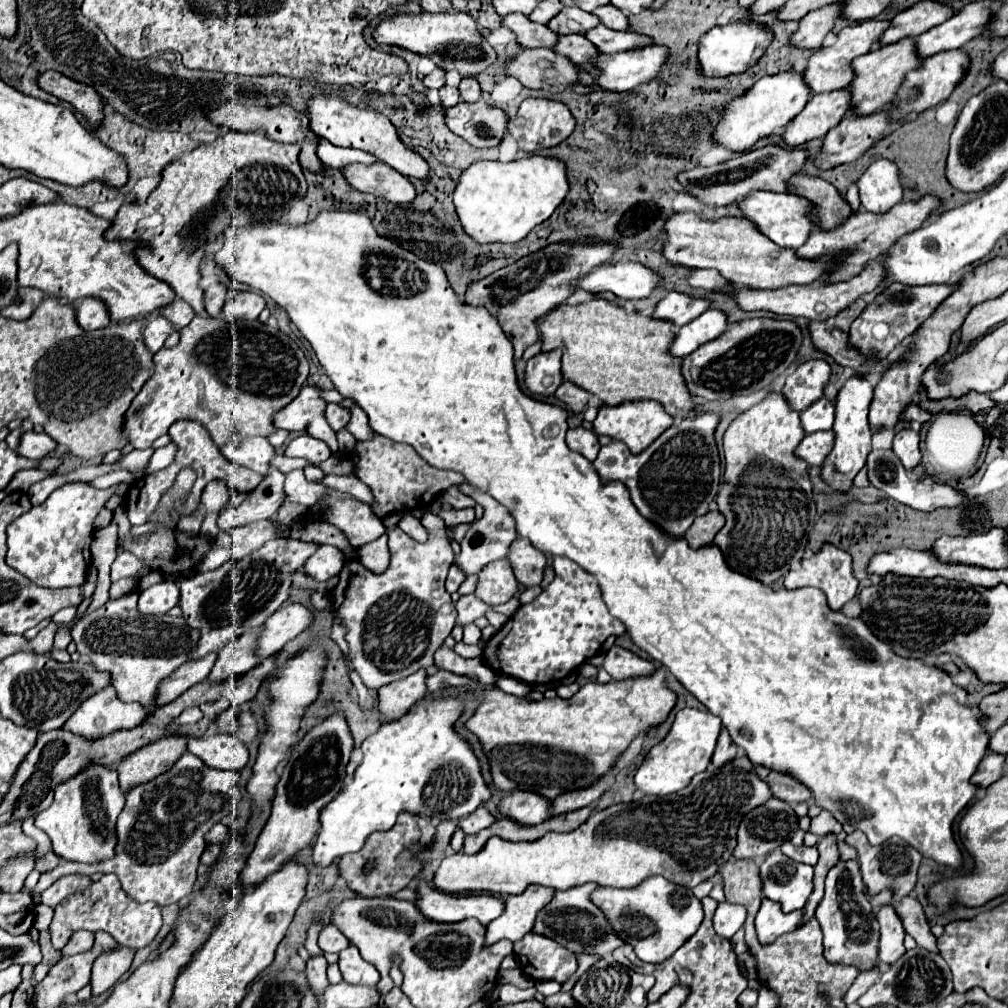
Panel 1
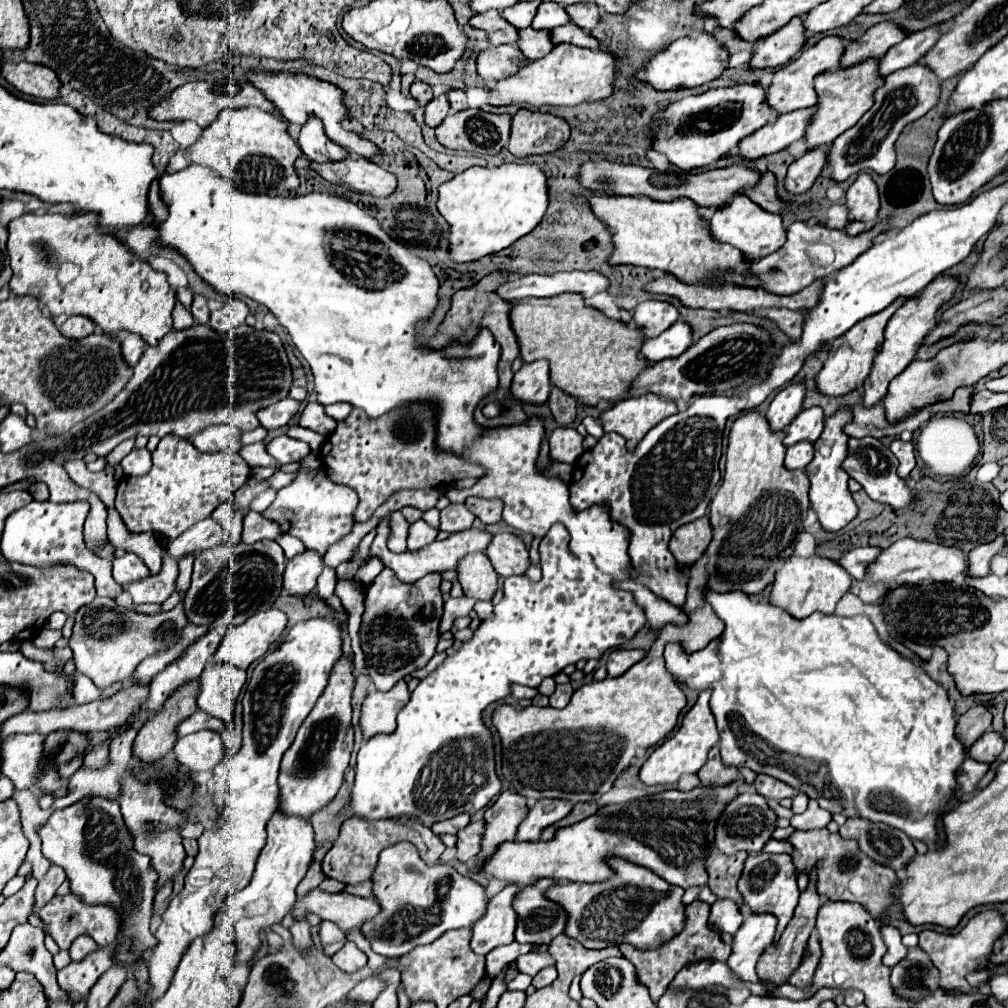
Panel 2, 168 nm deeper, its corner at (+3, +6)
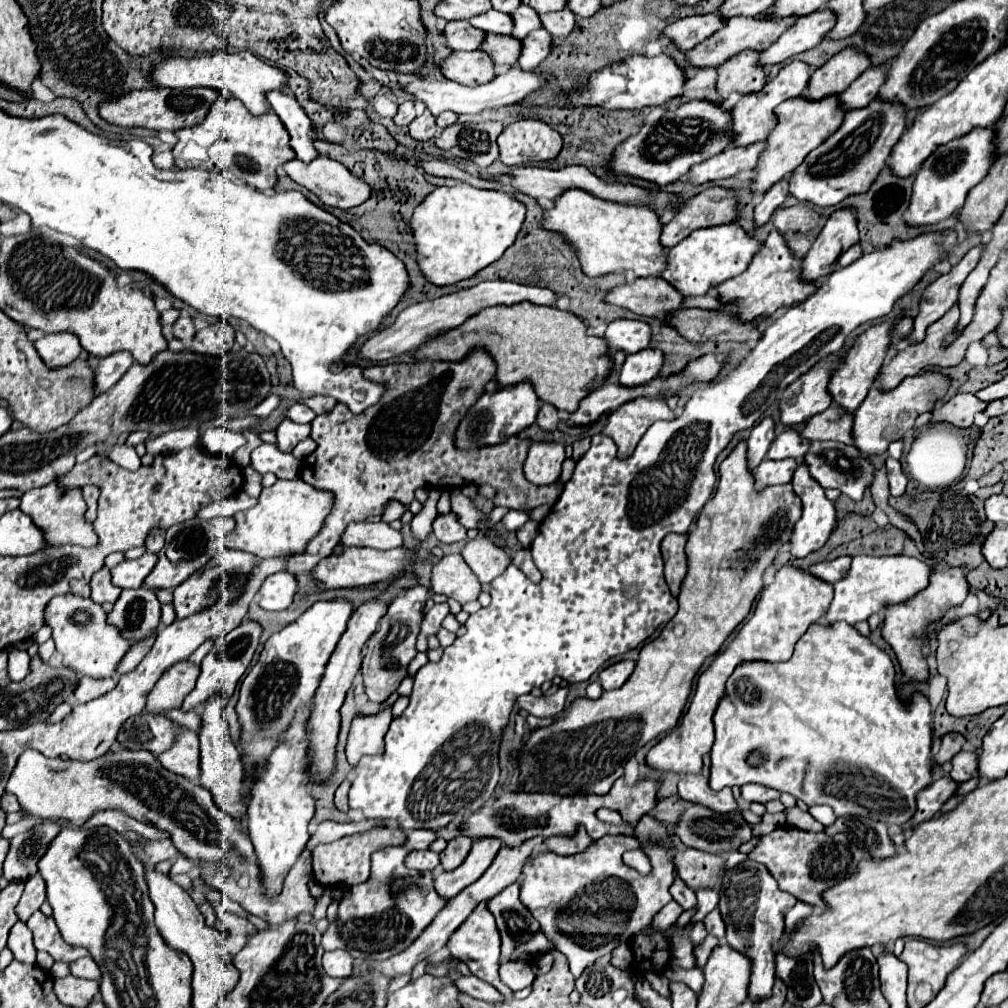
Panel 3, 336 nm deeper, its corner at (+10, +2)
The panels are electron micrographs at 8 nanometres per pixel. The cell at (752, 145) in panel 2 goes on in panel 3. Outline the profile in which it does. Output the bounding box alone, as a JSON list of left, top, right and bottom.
[687,142,763,186]

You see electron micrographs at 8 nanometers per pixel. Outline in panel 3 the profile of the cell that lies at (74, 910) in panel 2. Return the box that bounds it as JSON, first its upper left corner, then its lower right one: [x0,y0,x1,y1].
[27,910,89,962]

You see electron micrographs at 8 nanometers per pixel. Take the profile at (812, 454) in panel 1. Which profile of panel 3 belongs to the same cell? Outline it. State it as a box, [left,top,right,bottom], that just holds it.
[755,458,797,492]

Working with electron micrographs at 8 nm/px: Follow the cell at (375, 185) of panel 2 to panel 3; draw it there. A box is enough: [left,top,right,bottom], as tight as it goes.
[283,156,371,210]

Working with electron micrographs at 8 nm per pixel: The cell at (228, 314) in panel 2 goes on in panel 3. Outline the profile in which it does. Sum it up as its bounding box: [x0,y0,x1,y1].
[189,322,235,356]

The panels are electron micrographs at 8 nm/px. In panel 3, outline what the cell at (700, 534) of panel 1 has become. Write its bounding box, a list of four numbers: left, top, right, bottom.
[661,534,687,596]

